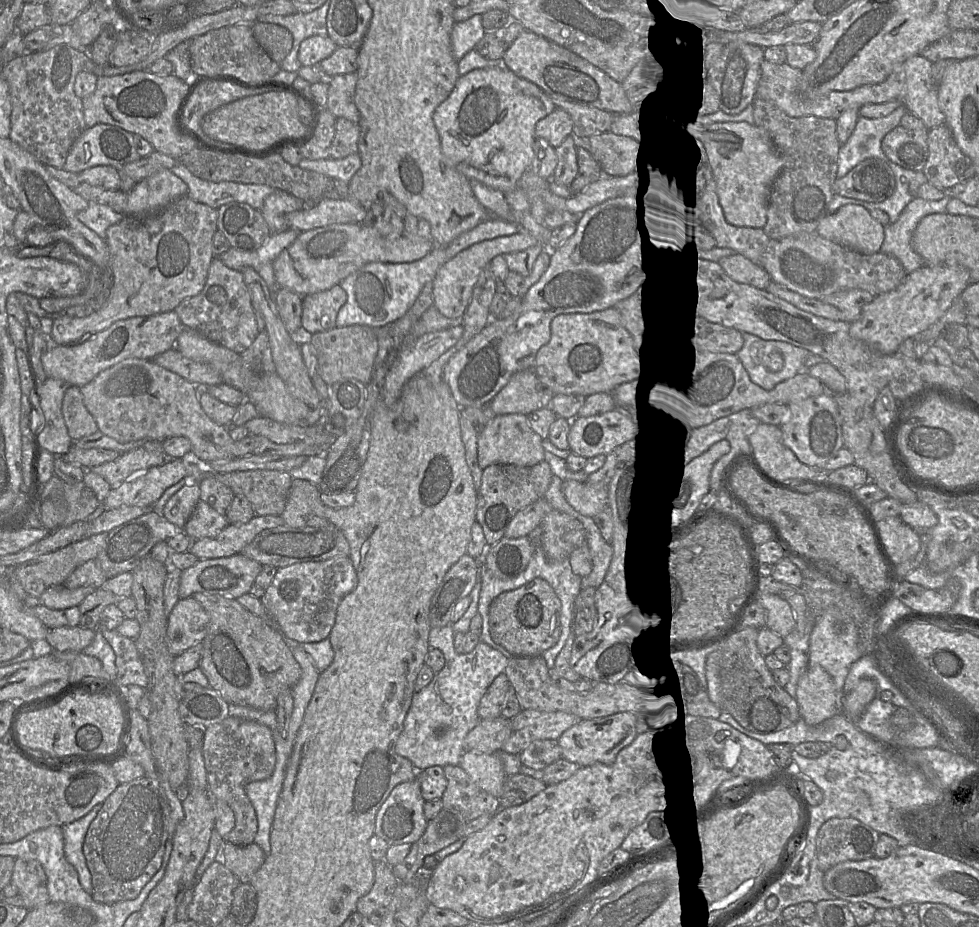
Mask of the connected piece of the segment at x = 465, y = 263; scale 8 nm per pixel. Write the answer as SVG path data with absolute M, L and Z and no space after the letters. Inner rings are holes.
M522 230L510 236L484 240L462 250L438 269L432 281L433 305L447 318L461 318L470 302L473 288L482 270L495 256L523 251L535 245L538 245L537 240Z

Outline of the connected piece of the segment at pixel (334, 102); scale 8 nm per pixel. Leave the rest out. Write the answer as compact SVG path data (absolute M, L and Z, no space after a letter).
M357 74L335 75L328 80L329 89L326 109L335 118L345 118L359 124L360 112L354 103L357 84Z

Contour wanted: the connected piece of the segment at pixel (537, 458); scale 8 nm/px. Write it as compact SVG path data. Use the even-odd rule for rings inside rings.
M505 414L492 416L478 435L478 464L483 470L492 464L507 464L531 467L544 461L543 439L536 434L528 423L527 415Z

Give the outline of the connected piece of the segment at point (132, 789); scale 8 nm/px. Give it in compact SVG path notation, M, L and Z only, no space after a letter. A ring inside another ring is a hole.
M144 776L119 784L102 803L83 843L92 879L92 898L105 904L136 898L159 870L168 837L163 799L155 783Z

